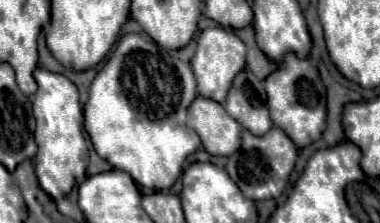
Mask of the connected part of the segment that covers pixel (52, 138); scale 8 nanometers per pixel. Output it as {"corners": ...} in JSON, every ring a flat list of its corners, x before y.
{"corners":[[37,67,33,71,33,77,39,85,33,101,33,115,37,121,35,143,39,147,35,155,35,175,39,179,39,187,55,201,59,201,71,193,79,177,85,177,89,163,89,151,83,137,83,111,77,87,65,75]]}

